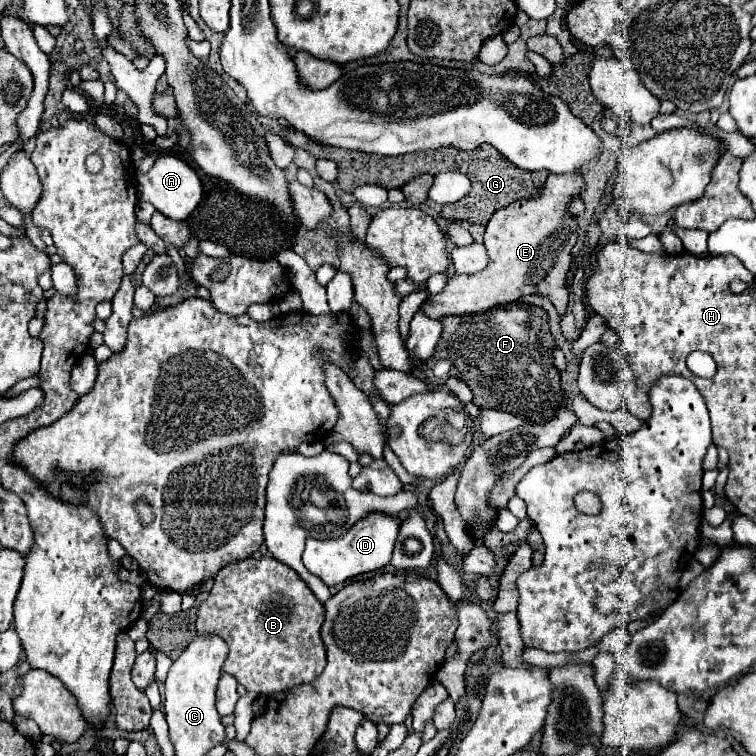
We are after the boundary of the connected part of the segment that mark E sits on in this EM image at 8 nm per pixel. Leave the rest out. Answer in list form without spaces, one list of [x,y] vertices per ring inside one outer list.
[[[549,174],[541,194],[533,200],[519,200],[495,212],[487,224],[483,244],[489,252],[489,264],[477,274],[455,274],[447,286],[427,298],[421,312],[429,318],[481,314],[501,304],[517,302],[525,294],[541,294],[551,298],[559,314],[567,310],[567,278],[571,272],[571,248],[577,240],[577,222],[567,212],[573,196],[585,188],[581,176]]]

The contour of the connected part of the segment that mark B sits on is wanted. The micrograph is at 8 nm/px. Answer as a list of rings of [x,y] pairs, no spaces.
[[[267,554],[261,558],[245,558],[217,572],[215,584],[197,612],[197,632],[215,632],[229,644],[229,656],[223,664],[223,672],[233,674],[239,684],[247,688],[247,696],[240,697],[234,710],[237,740],[244,741],[250,731],[254,718],[252,704],[259,694],[275,694],[299,684],[313,682],[323,672],[327,662],[325,648],[319,636],[321,624],[323,604],[313,596],[313,592],[297,572],[293,572],[287,564],[279,564],[279,560],[275,560],[273,556]]]

